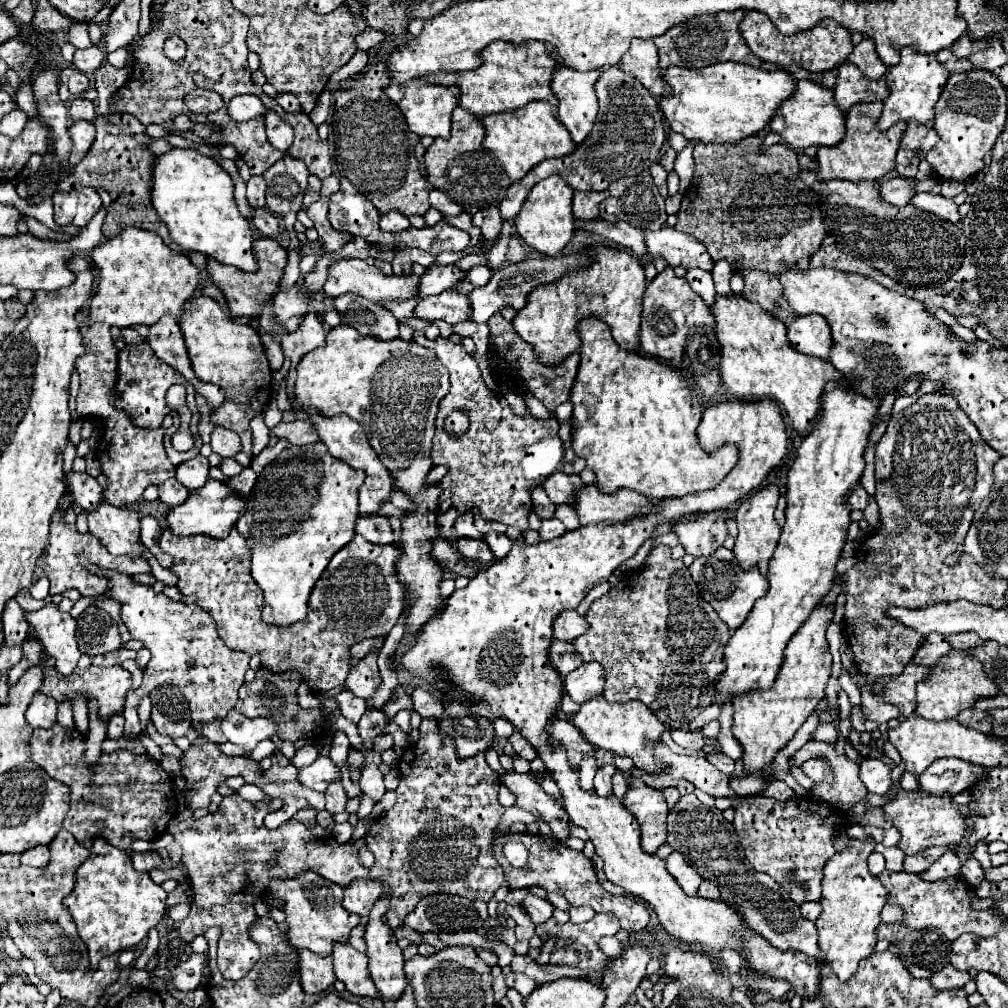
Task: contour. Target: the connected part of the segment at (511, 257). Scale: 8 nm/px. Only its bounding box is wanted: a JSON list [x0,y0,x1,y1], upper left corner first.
[506,236,524,264]

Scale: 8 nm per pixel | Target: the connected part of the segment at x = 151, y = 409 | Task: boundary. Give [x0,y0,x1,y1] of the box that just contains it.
[112,342,204,466]

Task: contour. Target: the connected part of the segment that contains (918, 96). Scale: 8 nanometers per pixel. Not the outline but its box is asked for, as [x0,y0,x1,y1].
[878,46,950,130]

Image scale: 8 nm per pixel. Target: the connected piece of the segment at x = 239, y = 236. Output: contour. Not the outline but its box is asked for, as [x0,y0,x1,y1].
[152,148,258,272]

